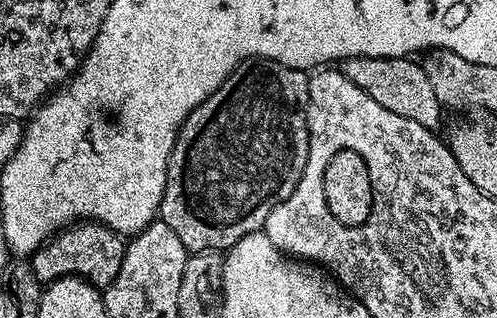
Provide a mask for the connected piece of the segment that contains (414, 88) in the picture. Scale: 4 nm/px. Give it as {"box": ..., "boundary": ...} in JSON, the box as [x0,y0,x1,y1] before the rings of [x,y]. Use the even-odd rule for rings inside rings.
{"box":[342,56,442,129],"boundary":[[[399,56],[398,58],[350,58],[343,61],[342,71],[354,86],[366,90],[378,106],[386,106],[386,110],[394,110],[394,114],[402,114],[402,118],[410,118],[410,122],[418,122],[418,126],[439,129],[442,105],[438,94],[434,94],[434,86],[430,86],[430,78],[426,78],[423,63],[415,59]]]}

